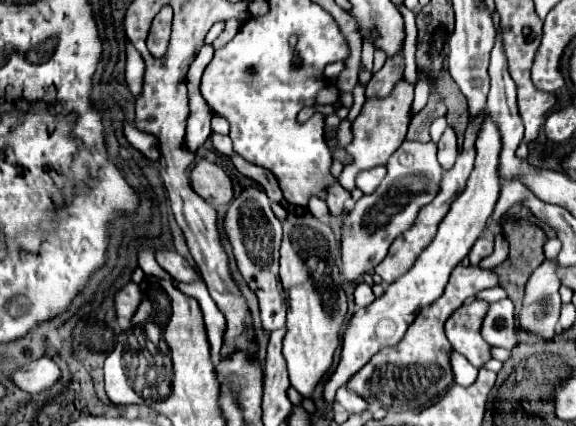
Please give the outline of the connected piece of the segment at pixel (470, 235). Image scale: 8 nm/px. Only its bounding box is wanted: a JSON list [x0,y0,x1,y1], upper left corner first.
[323,118,499,408]

